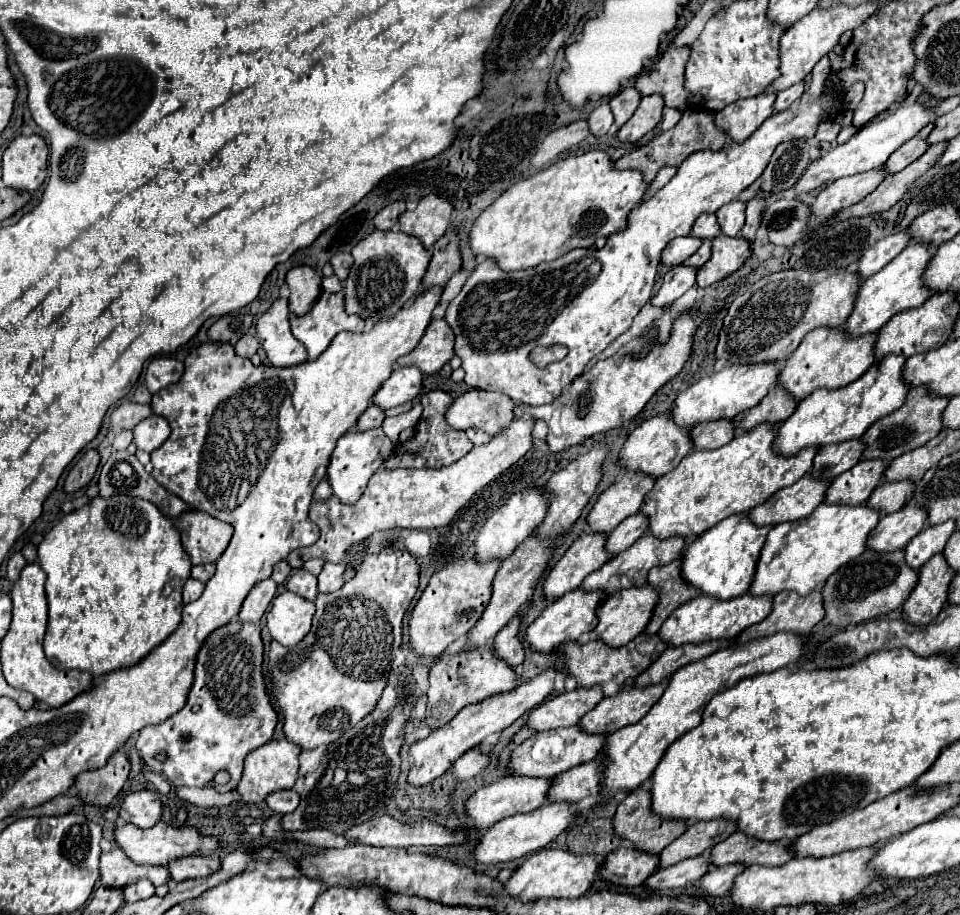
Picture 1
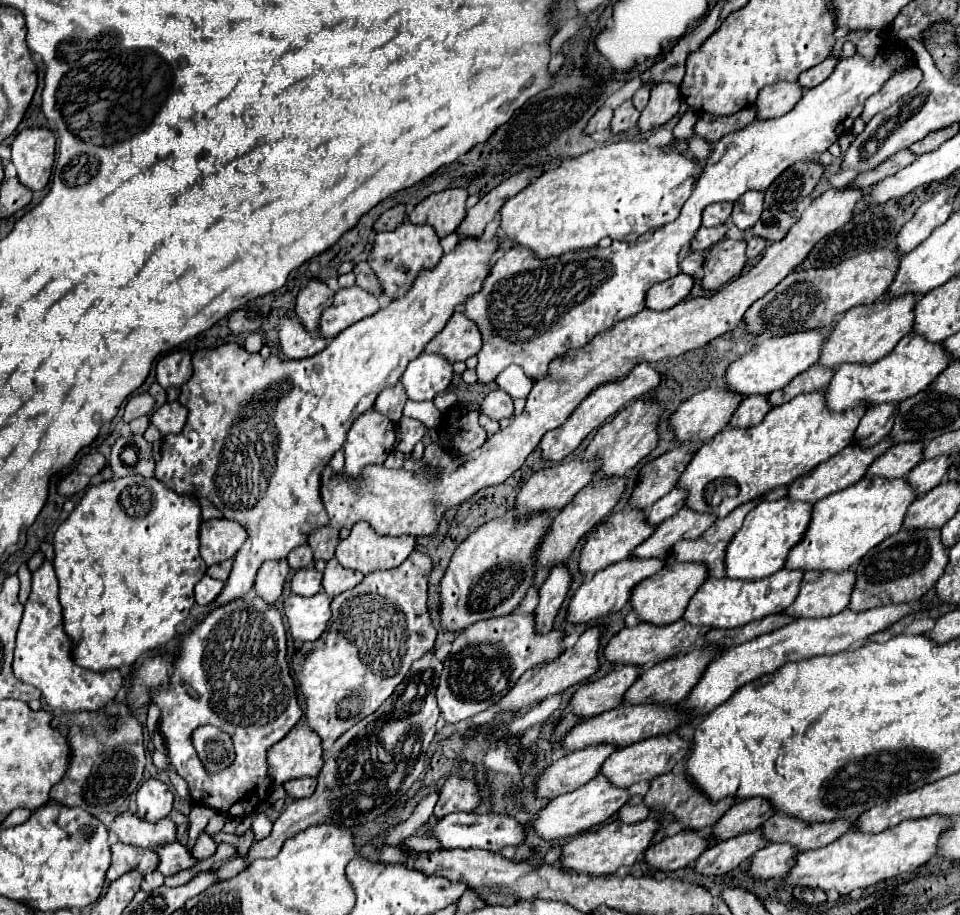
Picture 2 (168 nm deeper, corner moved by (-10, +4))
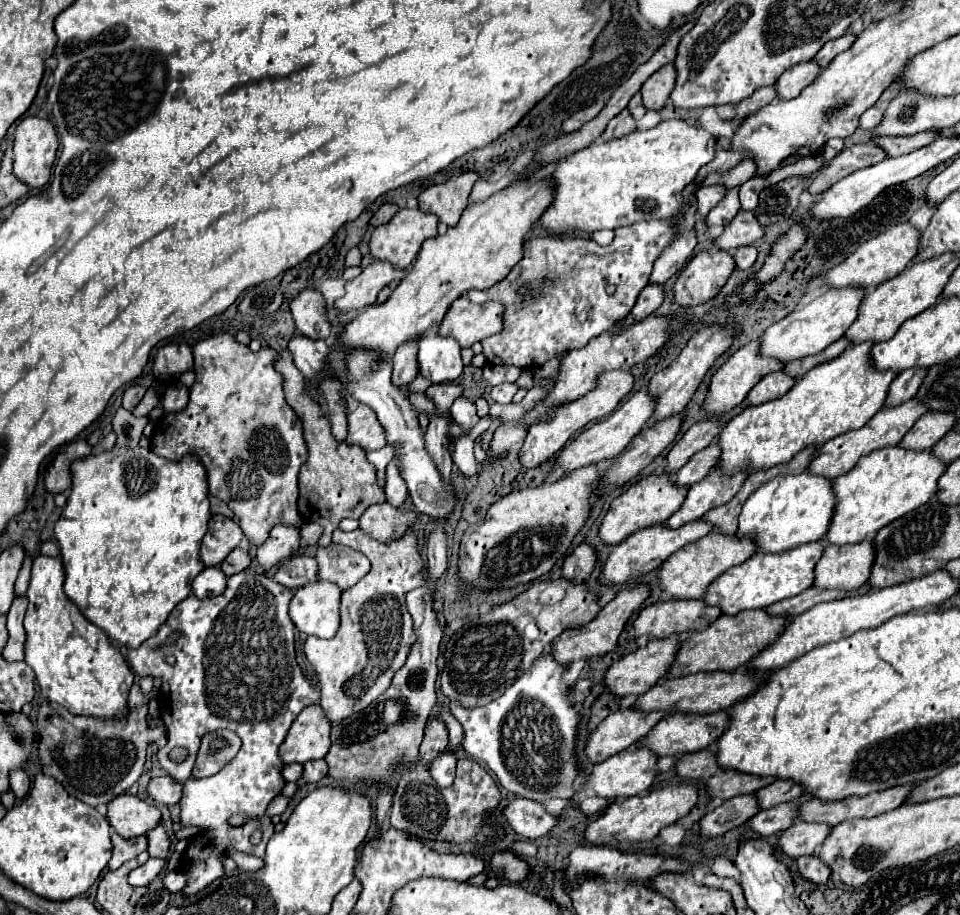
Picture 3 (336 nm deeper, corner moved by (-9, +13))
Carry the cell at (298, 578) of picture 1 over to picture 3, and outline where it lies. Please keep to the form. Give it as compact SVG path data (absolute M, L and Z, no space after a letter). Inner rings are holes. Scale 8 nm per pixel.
M295 555L287 559L275 573L275 581L289 589L299 589L303 585L317 581L317 565L313 557Z

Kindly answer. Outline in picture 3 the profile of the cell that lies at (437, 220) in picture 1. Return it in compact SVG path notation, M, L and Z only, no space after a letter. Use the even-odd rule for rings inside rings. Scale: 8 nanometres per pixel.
M469 171L455 179L441 183L441 185L433 185L433 187L425 189L419 195L419 209L425 213L437 215L439 221L449 227L455 225L467 207L471 187L475 185L477 179L479 179L479 175Z

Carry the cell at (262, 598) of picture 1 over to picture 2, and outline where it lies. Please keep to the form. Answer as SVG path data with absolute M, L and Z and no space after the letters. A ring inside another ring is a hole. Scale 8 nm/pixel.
M286 560L264 562L264 566L256 574L256 582L254 582L256 594L264 602L274 604L278 600L278 596L282 594L282 590L284 590L284 582L286 582L288 572L290 572L290 568L288 568Z

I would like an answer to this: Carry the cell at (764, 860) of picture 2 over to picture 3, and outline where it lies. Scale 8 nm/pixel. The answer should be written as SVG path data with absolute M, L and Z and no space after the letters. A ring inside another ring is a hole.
M795 821L795 825L791 825L787 831L781 833L779 849L793 859L801 855L813 855L819 851L819 845L823 845L831 829L833 827L827 823Z

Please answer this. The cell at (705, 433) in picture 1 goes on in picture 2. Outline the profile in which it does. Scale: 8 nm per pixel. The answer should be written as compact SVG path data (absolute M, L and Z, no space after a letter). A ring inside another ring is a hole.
M744 398L738 406L738 410L732 414L728 426L730 428L752 428L756 426L770 410L772 406L768 404L766 398Z

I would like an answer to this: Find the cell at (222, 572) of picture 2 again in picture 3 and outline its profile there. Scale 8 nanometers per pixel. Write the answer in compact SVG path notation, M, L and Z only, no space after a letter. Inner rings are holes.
M237 547L237 549L233 549L233 551L225 557L225 561L221 563L221 569L223 569L223 573L225 573L227 577L231 577L231 575L247 569L249 565L251 565L251 555L249 555L249 551L243 551L243 549Z

